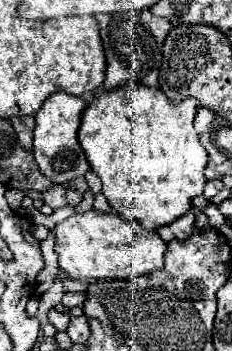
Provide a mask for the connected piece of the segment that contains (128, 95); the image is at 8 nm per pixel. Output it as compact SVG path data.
M128 83L112 91L100 91L86 105L78 141L116 213L154 231L190 211L192 197L202 195L208 161L192 125L196 107L194 97L174 103L158 87Z

